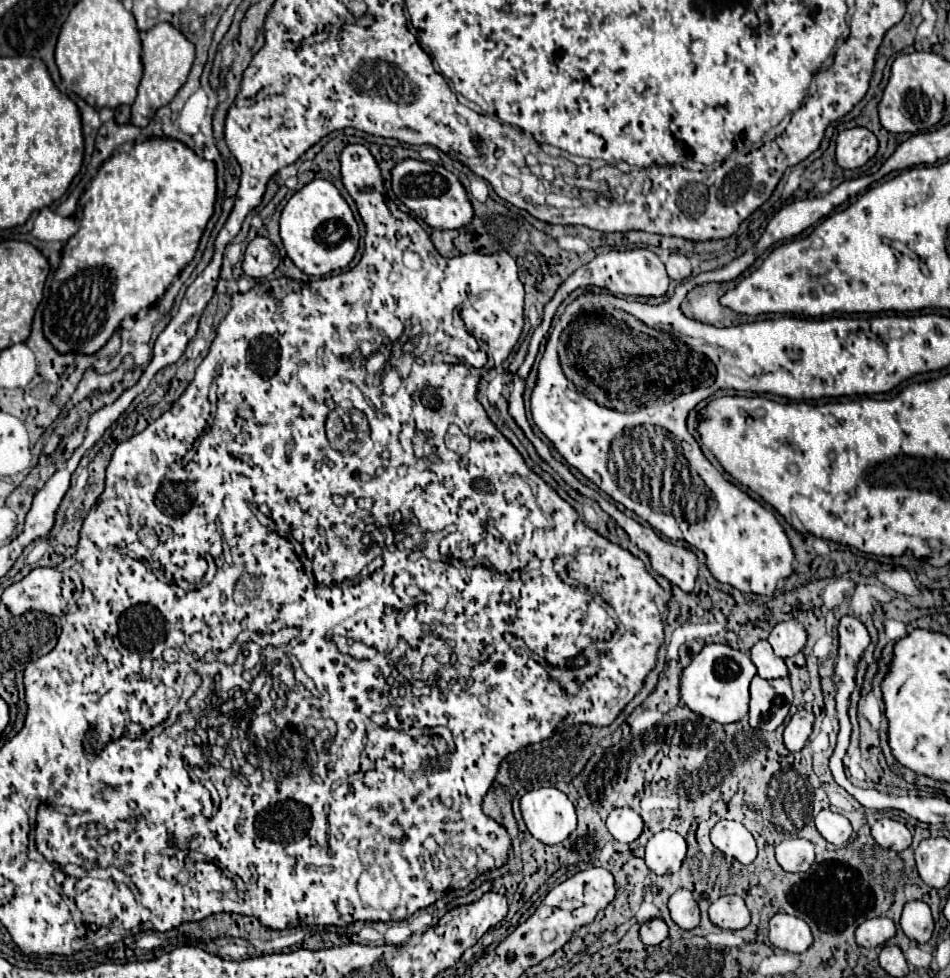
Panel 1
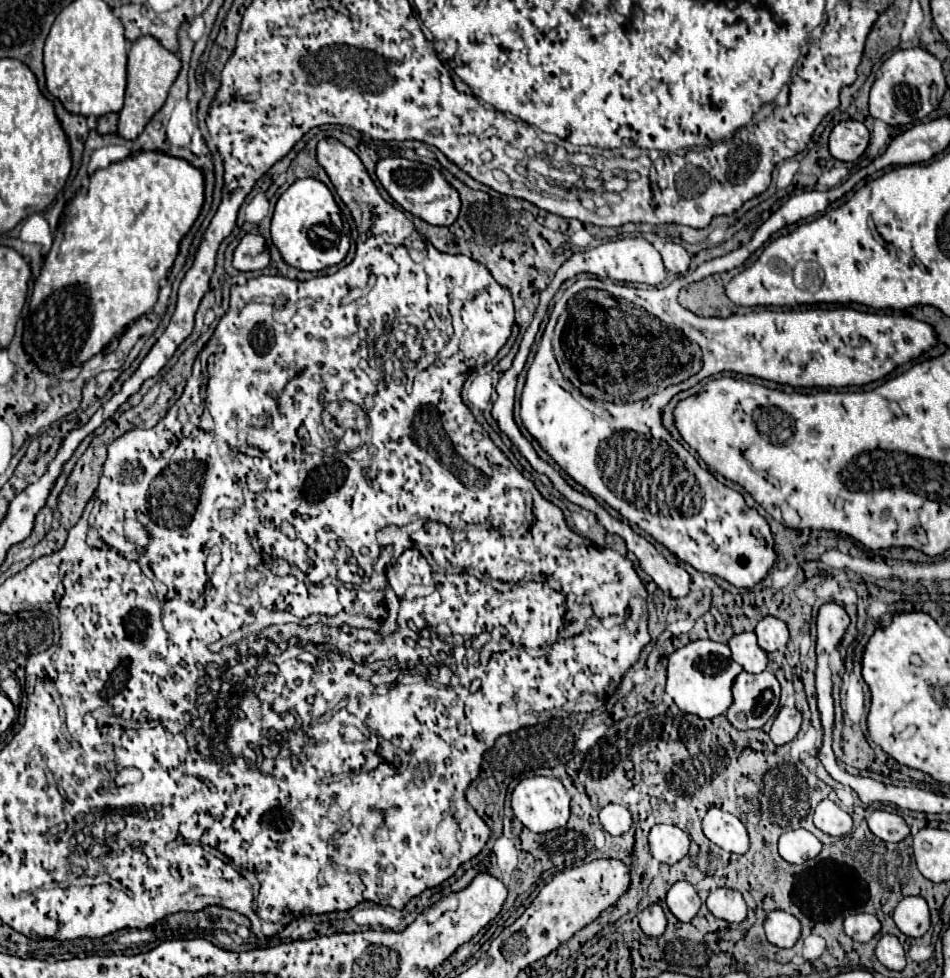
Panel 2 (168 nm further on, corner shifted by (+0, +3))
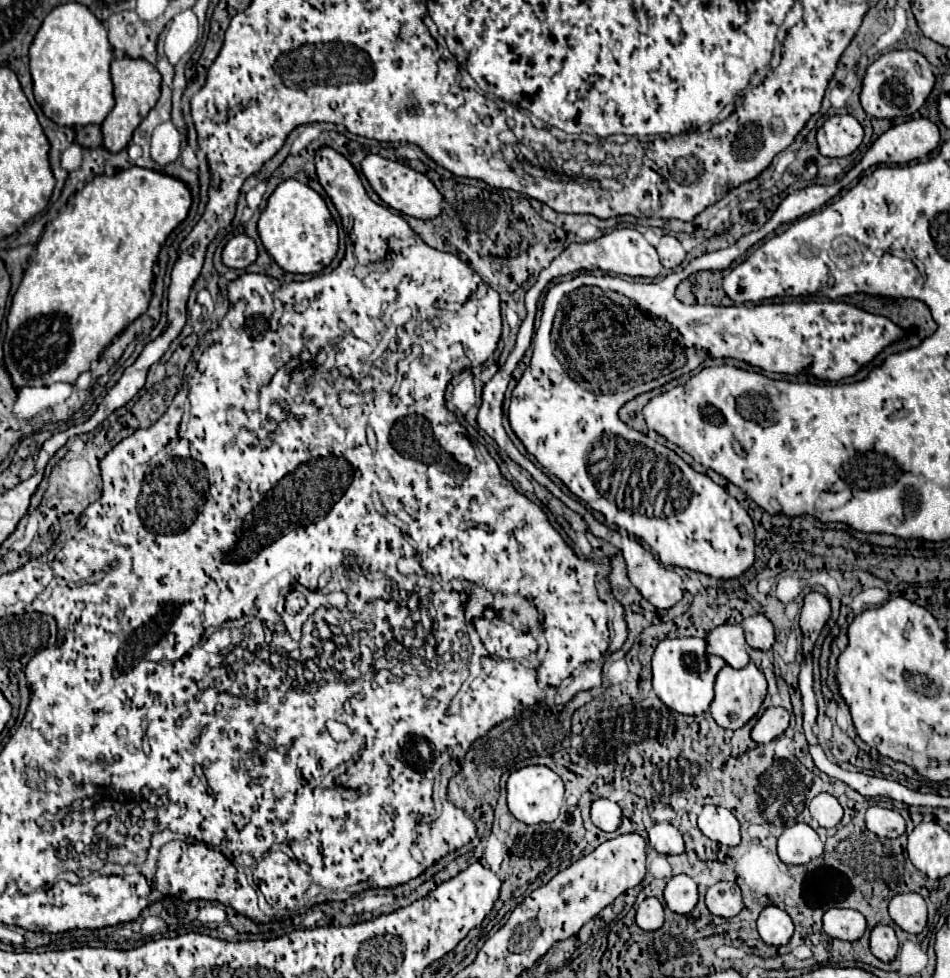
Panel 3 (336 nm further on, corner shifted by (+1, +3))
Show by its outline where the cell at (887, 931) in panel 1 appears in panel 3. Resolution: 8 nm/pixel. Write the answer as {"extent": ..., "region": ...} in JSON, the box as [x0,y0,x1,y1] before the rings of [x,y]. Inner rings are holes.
{"extent":[822,907,866,941],"region":[[[832,907],[822,915],[822,929],[834,939],[856,941],[862,937],[866,929],[866,919],[862,913],[854,909],[838,909]]]}

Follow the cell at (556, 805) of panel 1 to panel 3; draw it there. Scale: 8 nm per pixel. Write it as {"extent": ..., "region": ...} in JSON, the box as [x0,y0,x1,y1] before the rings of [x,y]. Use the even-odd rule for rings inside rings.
{"extent":[506,765,564,825],"region":[[[528,765],[518,771],[512,771],[508,781],[506,781],[506,791],[508,791],[508,809],[510,813],[528,825],[536,823],[550,823],[558,817],[560,805],[564,801],[564,783],[562,779],[548,767],[544,765]]]}

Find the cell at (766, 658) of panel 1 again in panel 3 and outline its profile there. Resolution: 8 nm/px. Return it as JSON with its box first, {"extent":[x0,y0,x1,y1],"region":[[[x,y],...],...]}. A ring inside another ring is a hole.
{"extent":[706,625,750,669],"region":[[[720,625],[706,635],[706,651],[722,657],[730,667],[742,669],[750,663],[740,625]]]}

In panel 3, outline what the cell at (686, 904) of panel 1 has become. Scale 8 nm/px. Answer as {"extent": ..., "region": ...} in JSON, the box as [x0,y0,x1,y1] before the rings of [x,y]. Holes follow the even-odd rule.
{"extent":[664,875,698,913],"region":[[[674,875],[664,889],[664,901],[674,913],[690,913],[698,903],[698,889],[692,877]]]}

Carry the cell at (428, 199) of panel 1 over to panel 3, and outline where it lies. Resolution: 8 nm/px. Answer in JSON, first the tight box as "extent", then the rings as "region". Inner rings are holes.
{"extent":[360,155,444,219],"region":[[[366,155],[362,159],[360,167],[362,167],[362,173],[368,179],[370,187],[376,191],[376,195],[388,207],[392,207],[404,215],[416,217],[416,219],[434,219],[440,215],[444,197],[438,193],[438,189],[432,185],[432,181],[426,175],[410,169],[408,165],[404,165],[400,161],[390,161],[380,155]]]}

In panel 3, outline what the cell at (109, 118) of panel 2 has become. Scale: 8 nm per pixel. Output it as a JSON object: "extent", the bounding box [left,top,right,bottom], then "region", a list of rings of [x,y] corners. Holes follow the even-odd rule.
{"extent":[74,125,102,149],"region":[[[86,125],[86,127],[78,127],[76,129],[76,139],[74,143],[78,143],[80,147],[86,149],[96,149],[102,145],[102,135],[100,135],[100,125]]]}

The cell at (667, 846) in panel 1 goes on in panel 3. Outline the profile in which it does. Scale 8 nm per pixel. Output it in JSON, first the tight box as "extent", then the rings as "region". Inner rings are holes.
{"extent":[648,823,684,855],"region":[[[656,823],[648,831],[648,841],[658,853],[666,855],[680,855],[684,851],[684,839],[682,833],[670,825],[670,823]]]}

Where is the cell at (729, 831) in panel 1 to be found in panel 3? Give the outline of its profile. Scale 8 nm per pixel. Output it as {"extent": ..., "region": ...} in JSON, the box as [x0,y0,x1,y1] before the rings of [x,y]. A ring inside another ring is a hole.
{"extent":[698,805,740,845],"region":[[[704,805],[698,815],[698,827],[706,837],[710,837],[722,845],[738,845],[740,843],[740,823],[724,807]]]}

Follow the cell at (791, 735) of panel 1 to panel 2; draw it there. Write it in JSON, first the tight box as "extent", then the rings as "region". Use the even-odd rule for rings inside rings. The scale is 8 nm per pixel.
{"extent":[769,707,803,745],"region":[[[783,707],[777,715],[777,719],[773,721],[773,727],[769,731],[771,739],[775,745],[785,745],[789,741],[795,739],[795,735],[799,733],[803,723],[803,715],[801,711],[797,711],[795,707]]]}

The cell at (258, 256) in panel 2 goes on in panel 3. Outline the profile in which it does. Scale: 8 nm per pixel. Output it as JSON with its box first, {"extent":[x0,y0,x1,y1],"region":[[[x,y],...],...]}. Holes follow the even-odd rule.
{"extent":[222,235,256,269],"region":[[[236,235],[226,243],[222,251],[222,263],[232,269],[244,269],[256,261],[256,255],[256,243],[248,235]]]}

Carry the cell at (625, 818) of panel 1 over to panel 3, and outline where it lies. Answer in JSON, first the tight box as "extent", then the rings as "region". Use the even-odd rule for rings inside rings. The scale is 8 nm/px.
{"extent":[592,799,622,831],"region":[[[596,799],[592,803],[592,823],[602,831],[616,831],[622,821],[622,811],[618,803],[610,799]]]}

